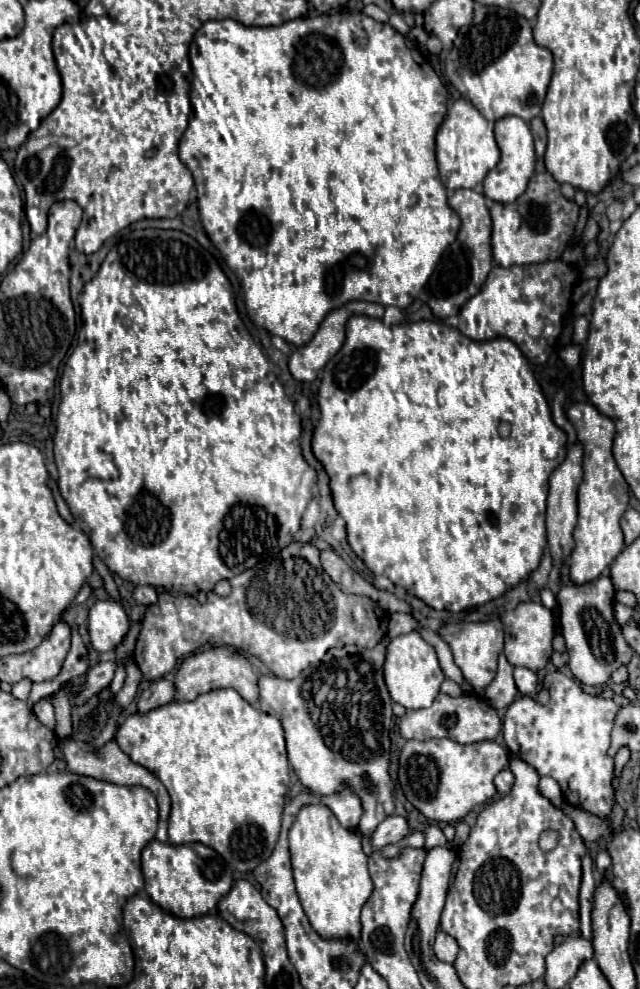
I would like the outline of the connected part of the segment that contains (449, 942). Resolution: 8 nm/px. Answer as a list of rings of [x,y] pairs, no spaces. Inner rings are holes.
[[[437,932],[437,940],[435,940],[435,956],[439,956],[439,960],[453,964],[455,958],[459,954],[459,944],[453,936],[449,936],[447,932]]]

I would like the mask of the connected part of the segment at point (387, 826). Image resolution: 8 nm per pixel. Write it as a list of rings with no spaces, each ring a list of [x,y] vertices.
[[[387,816],[377,830],[371,834],[371,844],[375,850],[383,850],[389,844],[401,842],[409,834],[407,820],[401,816]]]

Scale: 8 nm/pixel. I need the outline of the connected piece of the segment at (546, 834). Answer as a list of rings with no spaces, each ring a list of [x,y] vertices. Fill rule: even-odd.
[[[546,830],[541,833],[539,838],[539,847],[548,852],[554,849],[558,843],[558,833],[553,830]]]

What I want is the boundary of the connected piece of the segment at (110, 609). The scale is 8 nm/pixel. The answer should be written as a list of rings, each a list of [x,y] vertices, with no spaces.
[[[99,600],[89,610],[89,636],[91,646],[99,652],[107,652],[121,644],[129,632],[129,618],[121,604],[115,600]]]

